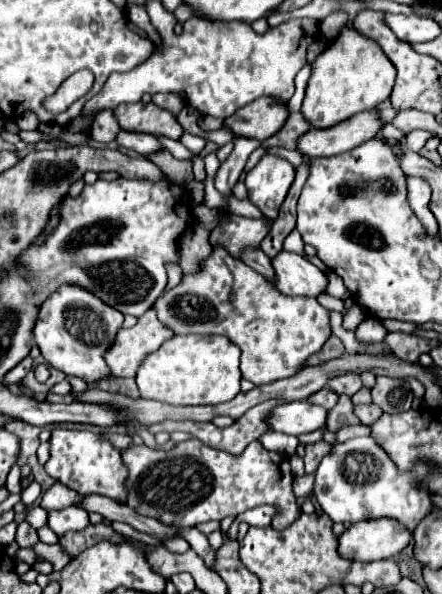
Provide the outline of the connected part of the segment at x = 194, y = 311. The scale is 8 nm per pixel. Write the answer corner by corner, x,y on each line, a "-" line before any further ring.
213,248
201,272
189,274
153,304
159,320
175,334
219,334
241,348
241,374
255,386
295,376
305,360
331,336
329,310
315,298
285,296
261,274
235,260
225,248

